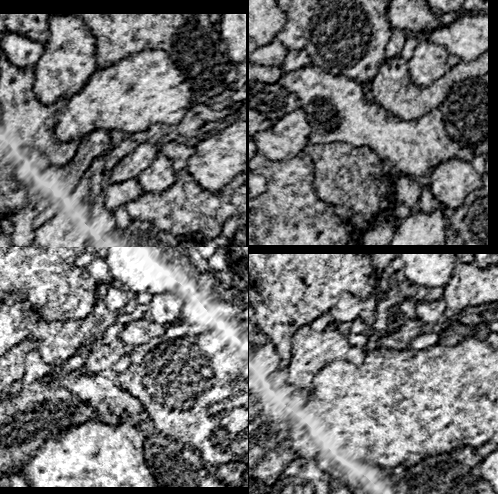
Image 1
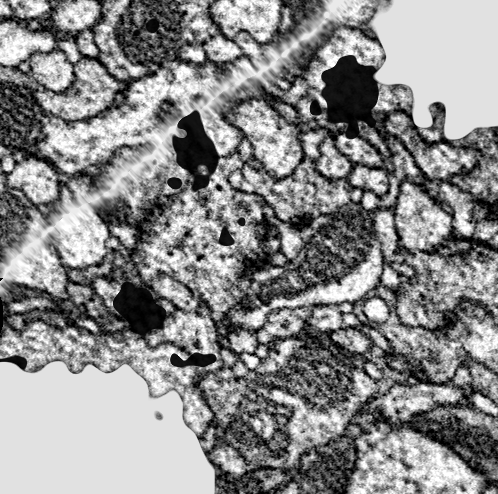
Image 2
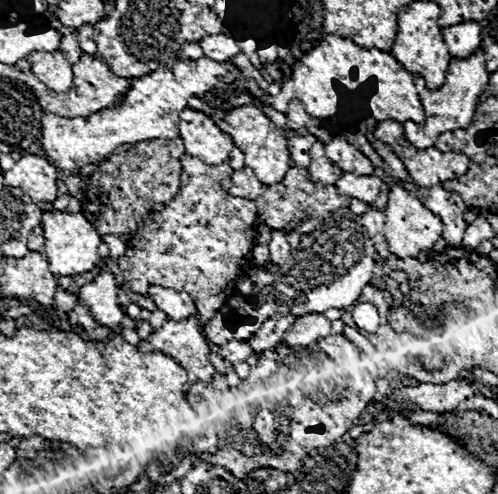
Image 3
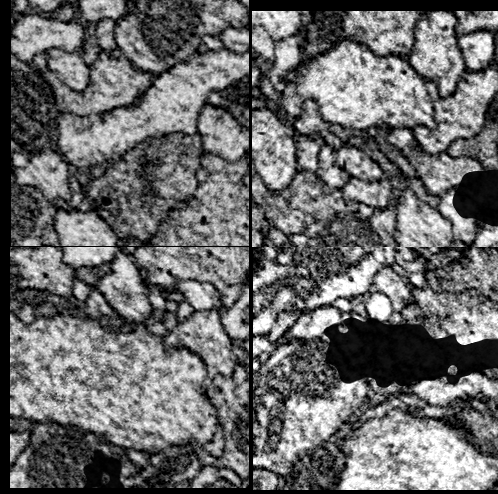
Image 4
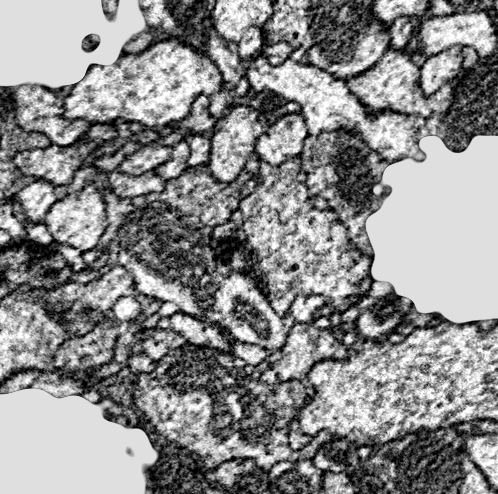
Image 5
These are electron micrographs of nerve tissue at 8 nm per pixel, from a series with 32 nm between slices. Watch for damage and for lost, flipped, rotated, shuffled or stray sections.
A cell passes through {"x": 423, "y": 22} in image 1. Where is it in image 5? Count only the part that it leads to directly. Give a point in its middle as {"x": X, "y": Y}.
{"x": 402, "y": 1}

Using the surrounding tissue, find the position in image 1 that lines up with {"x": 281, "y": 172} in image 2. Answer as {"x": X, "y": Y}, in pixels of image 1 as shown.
{"x": 210, "y": 185}

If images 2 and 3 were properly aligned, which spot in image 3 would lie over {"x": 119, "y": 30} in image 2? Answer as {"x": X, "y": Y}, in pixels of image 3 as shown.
{"x": 117, "y": 29}

